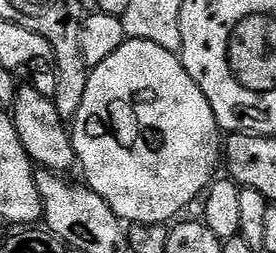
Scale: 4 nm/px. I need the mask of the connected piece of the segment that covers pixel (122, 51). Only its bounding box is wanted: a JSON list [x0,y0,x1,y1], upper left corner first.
[71,39,223,225]

